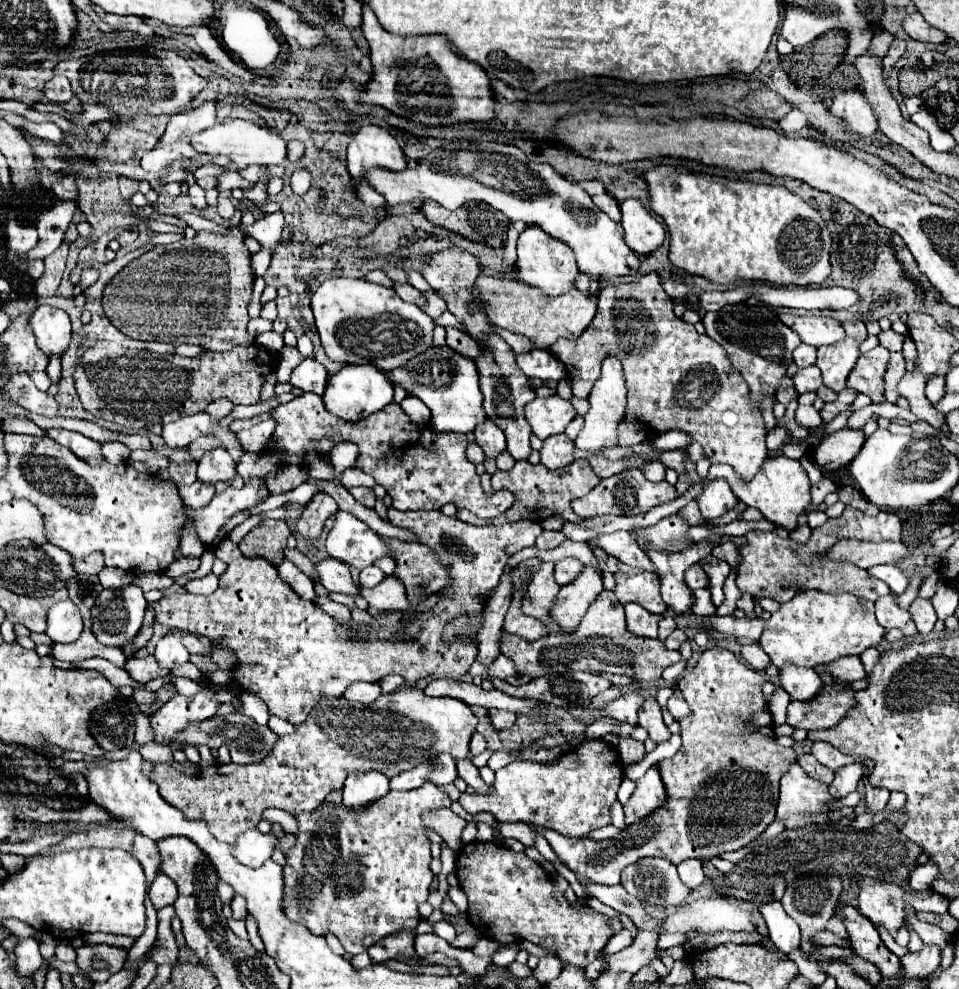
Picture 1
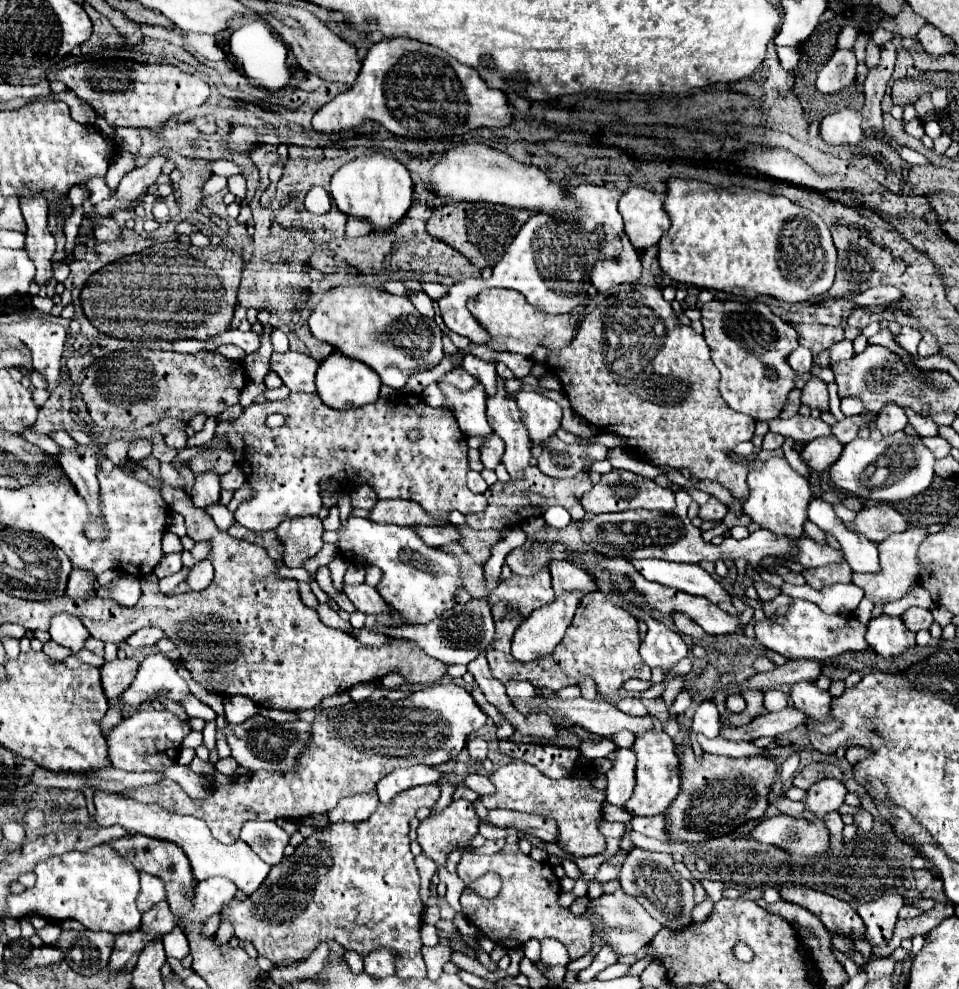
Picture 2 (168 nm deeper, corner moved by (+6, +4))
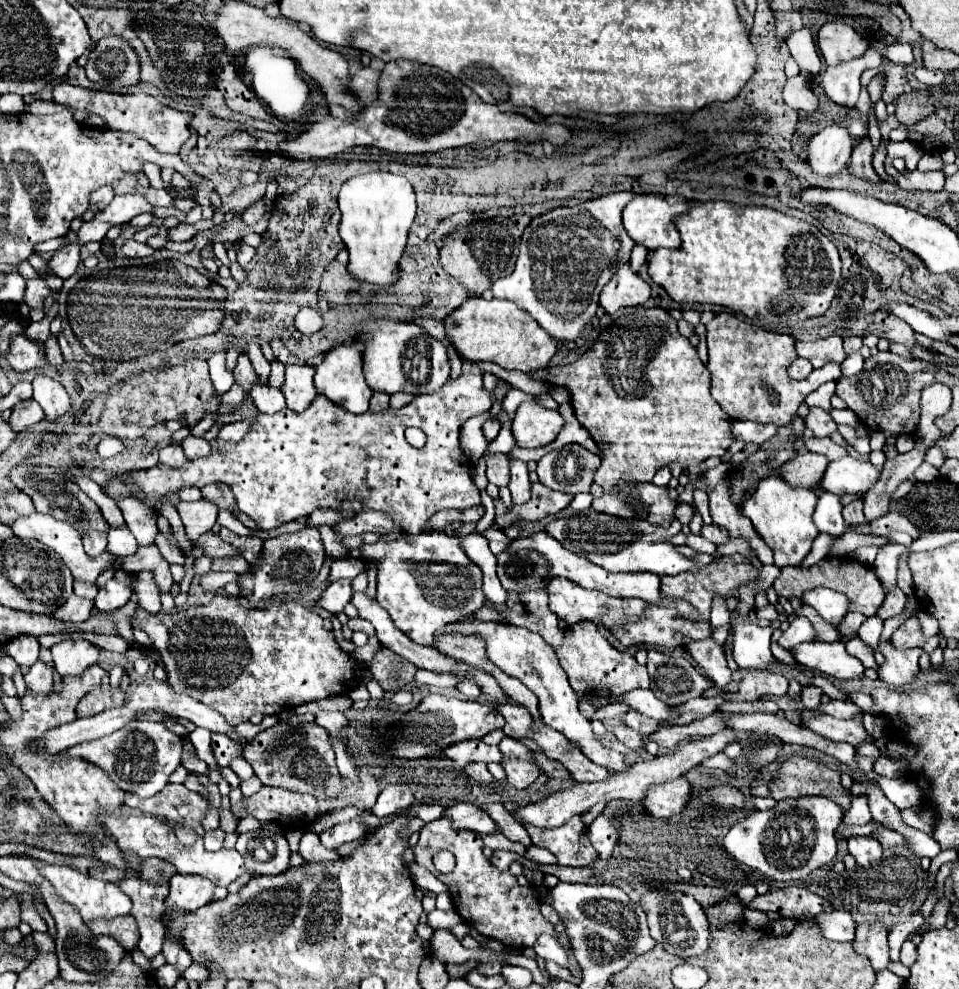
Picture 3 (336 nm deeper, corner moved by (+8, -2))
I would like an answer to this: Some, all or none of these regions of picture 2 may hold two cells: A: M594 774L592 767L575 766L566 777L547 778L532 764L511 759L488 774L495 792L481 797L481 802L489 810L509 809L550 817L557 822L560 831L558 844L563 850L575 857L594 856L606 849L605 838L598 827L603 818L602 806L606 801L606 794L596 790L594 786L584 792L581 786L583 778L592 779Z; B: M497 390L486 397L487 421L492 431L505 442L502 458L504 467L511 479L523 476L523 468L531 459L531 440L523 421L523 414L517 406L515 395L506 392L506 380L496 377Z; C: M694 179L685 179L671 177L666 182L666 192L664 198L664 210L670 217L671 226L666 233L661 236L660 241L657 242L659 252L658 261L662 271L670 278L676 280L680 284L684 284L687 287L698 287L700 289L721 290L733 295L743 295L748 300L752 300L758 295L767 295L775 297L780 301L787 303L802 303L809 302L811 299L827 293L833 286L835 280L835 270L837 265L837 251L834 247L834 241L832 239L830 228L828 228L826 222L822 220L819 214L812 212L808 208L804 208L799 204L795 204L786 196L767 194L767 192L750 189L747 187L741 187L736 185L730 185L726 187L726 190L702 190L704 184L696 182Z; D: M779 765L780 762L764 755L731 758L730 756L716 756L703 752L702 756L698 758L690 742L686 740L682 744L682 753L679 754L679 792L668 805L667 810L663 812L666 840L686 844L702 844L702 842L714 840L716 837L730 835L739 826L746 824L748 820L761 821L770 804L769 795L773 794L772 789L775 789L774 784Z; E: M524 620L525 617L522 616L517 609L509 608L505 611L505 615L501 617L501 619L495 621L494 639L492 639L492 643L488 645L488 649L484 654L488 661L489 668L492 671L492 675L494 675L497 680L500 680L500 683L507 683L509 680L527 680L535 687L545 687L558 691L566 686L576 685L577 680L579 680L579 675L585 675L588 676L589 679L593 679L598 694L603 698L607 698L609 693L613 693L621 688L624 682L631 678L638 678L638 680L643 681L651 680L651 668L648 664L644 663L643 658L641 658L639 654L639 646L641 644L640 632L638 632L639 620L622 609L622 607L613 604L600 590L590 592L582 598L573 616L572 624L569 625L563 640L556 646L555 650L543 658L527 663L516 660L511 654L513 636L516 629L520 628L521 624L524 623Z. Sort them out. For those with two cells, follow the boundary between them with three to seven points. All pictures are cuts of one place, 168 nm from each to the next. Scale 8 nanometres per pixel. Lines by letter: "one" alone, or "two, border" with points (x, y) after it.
A: one
B: one
C: one
D: one
E: one

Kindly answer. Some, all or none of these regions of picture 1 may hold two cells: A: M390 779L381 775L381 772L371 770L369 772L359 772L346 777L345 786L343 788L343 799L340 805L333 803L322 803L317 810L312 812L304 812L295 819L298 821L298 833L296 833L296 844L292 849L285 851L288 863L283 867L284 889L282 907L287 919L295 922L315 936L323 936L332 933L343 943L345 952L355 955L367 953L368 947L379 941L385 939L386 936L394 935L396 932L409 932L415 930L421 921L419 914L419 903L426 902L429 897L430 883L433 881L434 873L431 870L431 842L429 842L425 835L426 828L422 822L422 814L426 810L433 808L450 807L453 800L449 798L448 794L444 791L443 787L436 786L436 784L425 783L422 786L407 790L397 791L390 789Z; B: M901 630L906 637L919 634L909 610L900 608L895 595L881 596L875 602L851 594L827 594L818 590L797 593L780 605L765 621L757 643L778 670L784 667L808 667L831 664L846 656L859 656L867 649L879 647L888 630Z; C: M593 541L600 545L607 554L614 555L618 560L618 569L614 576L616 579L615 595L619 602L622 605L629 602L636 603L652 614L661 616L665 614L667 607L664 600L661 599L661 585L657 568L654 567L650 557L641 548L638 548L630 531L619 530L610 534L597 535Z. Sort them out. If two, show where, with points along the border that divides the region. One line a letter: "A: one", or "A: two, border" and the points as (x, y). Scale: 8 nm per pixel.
A: two, border (391, 789), (375, 802), (372, 802), (356, 813), (342, 806)
B: two, border (875, 602), (874, 615), (877, 621), (887, 630)
C: two, border (618, 561), (638, 568), (657, 575)

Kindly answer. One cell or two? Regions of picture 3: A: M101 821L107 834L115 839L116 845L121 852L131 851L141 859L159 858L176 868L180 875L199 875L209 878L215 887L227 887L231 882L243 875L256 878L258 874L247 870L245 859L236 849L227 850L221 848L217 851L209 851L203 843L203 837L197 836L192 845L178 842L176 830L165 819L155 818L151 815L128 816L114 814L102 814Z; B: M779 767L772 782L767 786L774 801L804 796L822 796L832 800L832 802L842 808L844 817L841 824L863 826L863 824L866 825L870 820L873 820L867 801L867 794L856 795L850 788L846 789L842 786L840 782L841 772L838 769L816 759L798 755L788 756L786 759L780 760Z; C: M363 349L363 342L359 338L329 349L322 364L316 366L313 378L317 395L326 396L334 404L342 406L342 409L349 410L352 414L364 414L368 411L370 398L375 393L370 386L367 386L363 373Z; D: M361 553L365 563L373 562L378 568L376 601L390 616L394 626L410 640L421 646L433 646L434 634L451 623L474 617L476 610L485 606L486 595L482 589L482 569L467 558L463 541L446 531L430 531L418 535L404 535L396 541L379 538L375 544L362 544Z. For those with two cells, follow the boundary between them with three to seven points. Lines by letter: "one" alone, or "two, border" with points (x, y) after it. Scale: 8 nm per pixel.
A: one
B: two, border (847, 789), (850, 806), (844, 815)
C: one
D: one

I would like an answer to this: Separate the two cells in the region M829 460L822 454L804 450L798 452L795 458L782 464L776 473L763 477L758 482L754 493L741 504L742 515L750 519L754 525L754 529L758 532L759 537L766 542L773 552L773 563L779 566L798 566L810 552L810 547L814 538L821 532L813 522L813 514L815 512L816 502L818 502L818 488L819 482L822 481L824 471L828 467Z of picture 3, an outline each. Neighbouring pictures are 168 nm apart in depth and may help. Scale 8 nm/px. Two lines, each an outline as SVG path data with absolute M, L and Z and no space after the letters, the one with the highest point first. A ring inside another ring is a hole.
M804 450L798 452L795 458L782 464L777 469L776 475L794 488L816 490L819 482L822 481L828 463L826 456Z
M776 473L763 477L754 493L741 504L742 515L750 519L759 537L773 552L773 563L779 566L798 566L810 552L814 538L821 532L813 522L818 492L808 488L794 488Z

